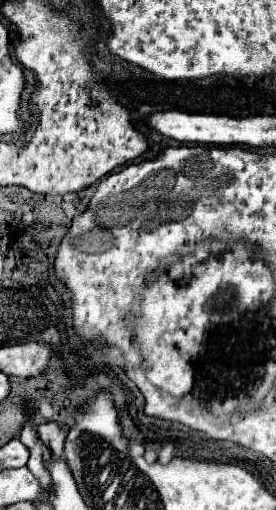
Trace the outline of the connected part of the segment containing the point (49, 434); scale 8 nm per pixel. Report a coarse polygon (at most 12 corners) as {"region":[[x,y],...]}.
{"region":[[54,421],[38,425],[38,439],[60,459],[66,433]]}

